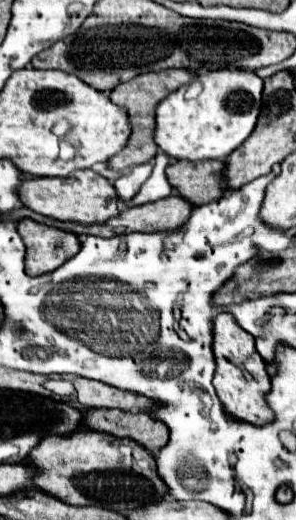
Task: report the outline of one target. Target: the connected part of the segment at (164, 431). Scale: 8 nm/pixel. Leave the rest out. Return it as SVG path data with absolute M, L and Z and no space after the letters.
M87 409L87 427L113 437L135 439L151 453L159 453L169 441L167 425L155 421L145 411L129 413L119 409Z

